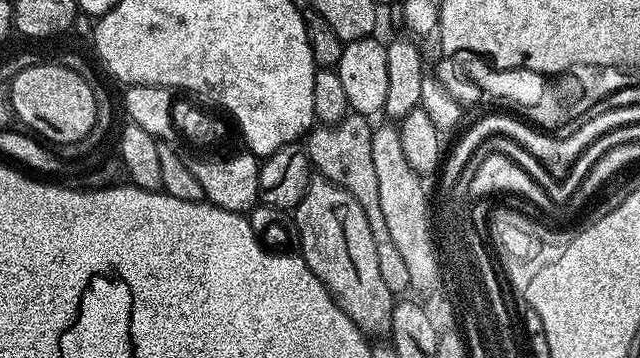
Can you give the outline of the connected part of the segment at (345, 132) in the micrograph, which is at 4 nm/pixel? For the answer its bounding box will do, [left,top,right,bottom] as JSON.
[305,113,410,293]

